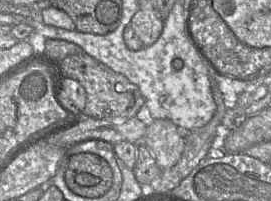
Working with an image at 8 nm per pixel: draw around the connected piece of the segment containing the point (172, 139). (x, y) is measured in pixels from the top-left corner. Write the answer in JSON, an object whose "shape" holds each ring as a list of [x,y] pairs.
{"shape":[[[168,119],[154,120],[147,127],[143,144],[151,151],[161,170],[172,168],[185,147],[185,133]]]}

